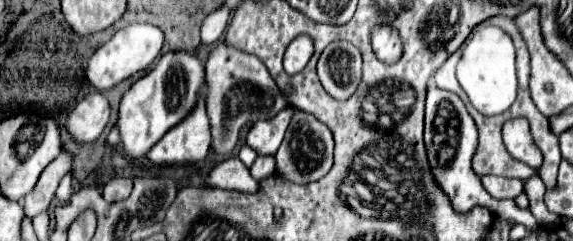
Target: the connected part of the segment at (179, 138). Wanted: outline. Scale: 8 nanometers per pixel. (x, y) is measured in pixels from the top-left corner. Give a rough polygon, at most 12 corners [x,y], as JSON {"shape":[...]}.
{"shape":[[207,95],[147,153],[153,165],[201,163],[211,147]]}

